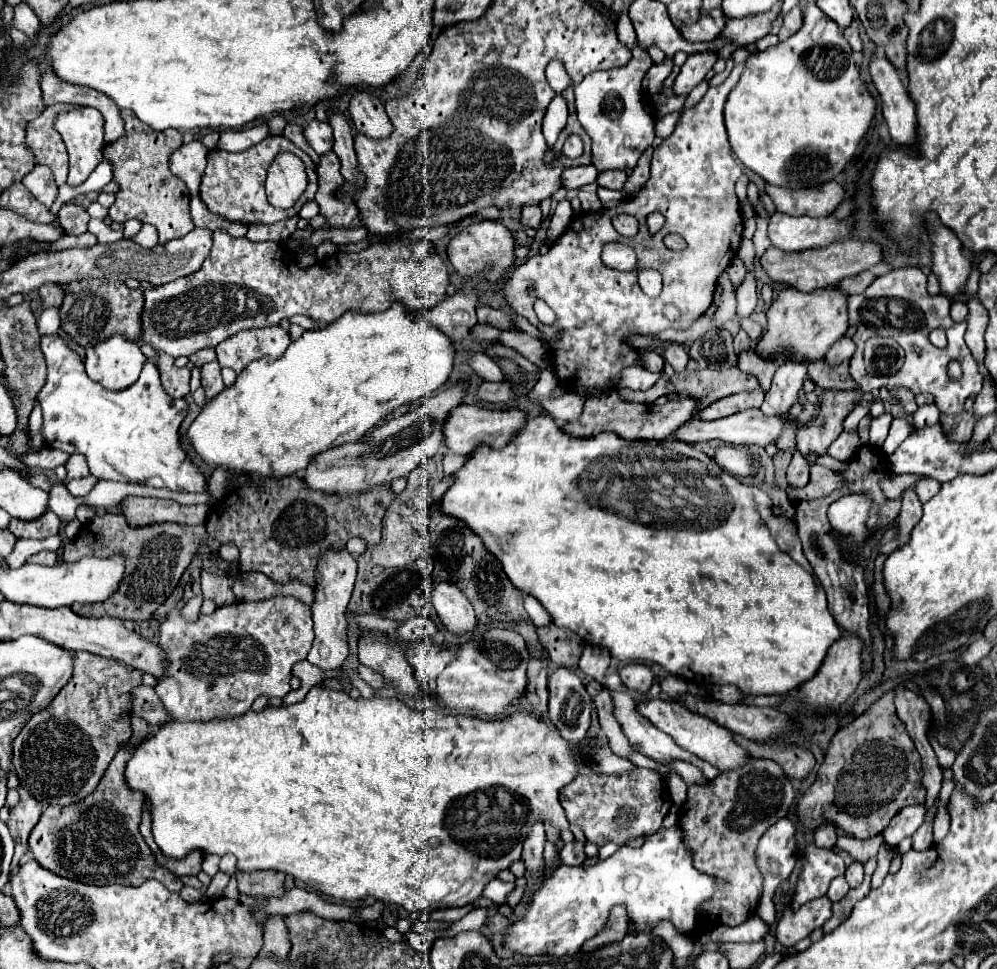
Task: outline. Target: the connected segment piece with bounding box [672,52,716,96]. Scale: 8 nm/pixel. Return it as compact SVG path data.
M700 52L700 54L690 54L688 60L684 62L680 74L674 80L674 94L676 96L686 96L690 94L690 90L704 80L704 76L708 74L708 70L714 66L716 62L716 54L712 52Z

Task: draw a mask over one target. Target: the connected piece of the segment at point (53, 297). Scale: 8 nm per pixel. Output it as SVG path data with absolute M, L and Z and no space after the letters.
M44 284L40 288L40 296L42 296L44 308L60 306L62 304L62 284Z

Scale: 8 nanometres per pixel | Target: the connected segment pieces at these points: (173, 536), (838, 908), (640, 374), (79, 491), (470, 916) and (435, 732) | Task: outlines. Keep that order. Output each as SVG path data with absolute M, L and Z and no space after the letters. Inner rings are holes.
M104 512L102 516L94 516L86 526L80 528L78 536L70 542L64 544L62 548L62 562L74 562L80 560L84 556L98 556L98 558L106 558L106 556L114 556L114 554L122 554L126 558L126 572L124 578L118 586L118 590L110 596L110 600L104 600L102 604L72 604L72 612L76 612L78 616L94 616L94 618L102 618L102 616L110 616L110 618L120 618L120 620L134 620L134 622L144 622L148 620L154 610L172 594L172 590L176 588L182 572L188 568L192 556L198 552L200 542L208 542L208 546L218 552L218 542L212 540L206 534L204 526L186 526L186 524L148 524L142 528L130 528L130 524L126 524L126 516L112 514L112 512Z
M864 874L864 882L862 882L858 888L850 890L840 902L836 902L836 904L832 906L832 918L826 920L826 924L822 926L822 932L826 934L826 932L832 932L834 928L838 928L838 926L848 918L852 906L854 906L858 900L862 900L868 892L870 892L870 876Z
M628 368L624 372L626 376L622 376L622 384L618 388L630 388L630 390L648 390L664 374L664 372L650 372L646 368Z
M88 476L88 478L80 478L80 480L70 480L70 482L66 484L66 488L68 488L68 492L70 492L72 496L86 496L86 494L94 488L96 482L98 482L98 480L96 480L94 476Z
M474 908L464 918L454 922L448 932L434 932L434 936L454 936L462 930L480 930L484 926L486 918L488 918L488 908Z
M316 684L314 688L310 688L308 696L298 702L298 704L290 704L290 706L266 706L262 708L260 712L246 712L242 716L236 716L236 718L230 718L230 720L190 720L190 722L178 722L178 720L172 720L172 722L166 722L162 726L156 728L154 734L150 734L138 748L136 752L132 754L132 758L128 760L126 764L126 784L130 790L134 792L142 792L146 794L146 802L148 802L148 812L150 812L150 818L152 818L152 834L154 834L154 840L158 844L158 848L162 850L164 856L168 858L176 858L176 860L182 860L186 858L186 854L194 852L194 850L200 850L200 852L206 852L206 854L216 854L216 856L224 856L224 854L234 854L238 858L238 870L240 872L254 872L254 870L278 870L278 872L286 872L290 876L294 876L296 880L302 880L304 884L308 884L310 888L314 888L316 892L326 894L326 896L332 896L335 901L342 902L354 902L362 900L366 896L374 896L382 902L394 902L394 904L402 904L402 907L406 908L408 912L428 912L428 910L434 910L434 908L452 908L452 906L466 906L466 904L472 904L484 890L484 886L496 878L496 874L504 868L508 868L514 860L520 860L520 852L522 852L522 842L526 840L530 828L536 824L536 822L542 822L542 824L550 824L558 830L564 830L564 810L558 802L558 792L562 786L570 784L570 780L574 780L574 776L582 774L584 770L592 770L592 760L588 756L588 752L598 744L600 738L584 738L580 742L568 742L568 740L562 740L562 736L558 734L558 730L554 728L552 722L546 722L544 718L538 718L536 714L530 714L526 712L524 708L518 708L514 714L510 714L508 718L498 718L498 720L480 720L480 718L474 718L474 716L444 716L444 714L438 714L438 712L432 712L432 710L412 710L408 708L402 700L398 698L382 698L382 696L374 696L374 700L366 700L366 698L350 698L346 692L336 692L336 690L328 690L324 688L324 684Z

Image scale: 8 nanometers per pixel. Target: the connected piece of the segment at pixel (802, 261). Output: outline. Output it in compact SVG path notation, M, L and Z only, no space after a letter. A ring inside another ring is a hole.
M840 240L840 242L828 244L824 248L810 248L810 250L802 250L802 252L782 252L782 250L770 246L762 254L760 264L762 264L764 272L770 276L770 280L782 282L800 292L812 292L816 288L826 288L826 286L838 284L842 278L868 270L868 268L876 266L880 262L880 258L882 258L880 246L876 246L872 242Z

